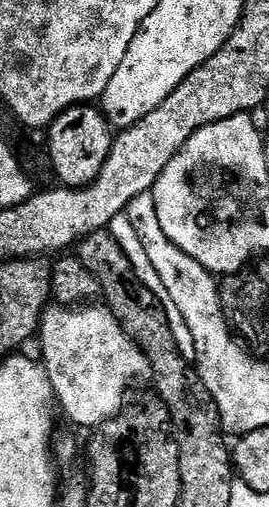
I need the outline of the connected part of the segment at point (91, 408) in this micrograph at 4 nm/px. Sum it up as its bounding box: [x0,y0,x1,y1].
[39,305,149,429]

